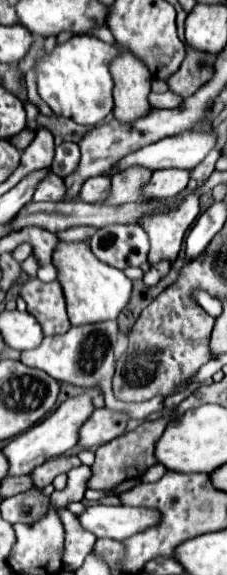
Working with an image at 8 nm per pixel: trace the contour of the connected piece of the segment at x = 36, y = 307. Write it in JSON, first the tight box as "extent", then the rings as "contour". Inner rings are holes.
{"extent":[19,278,71,336],"contour":[[[33,278],[21,286],[19,296],[23,296],[27,310],[39,320],[45,336],[63,334],[71,328],[65,310],[63,288],[57,280],[41,282]]]}

